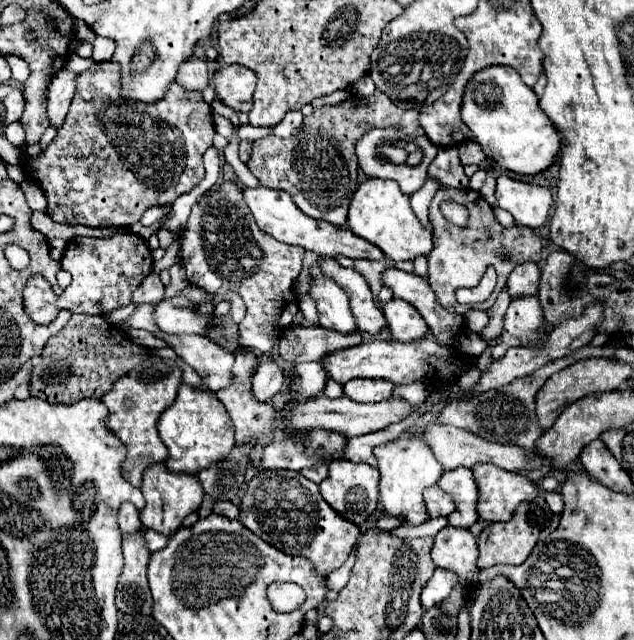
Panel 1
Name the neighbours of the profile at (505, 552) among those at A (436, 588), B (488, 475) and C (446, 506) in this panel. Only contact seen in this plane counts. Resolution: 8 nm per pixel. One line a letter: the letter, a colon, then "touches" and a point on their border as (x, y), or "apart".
A: apart
B: touches (514, 511)
C: apart

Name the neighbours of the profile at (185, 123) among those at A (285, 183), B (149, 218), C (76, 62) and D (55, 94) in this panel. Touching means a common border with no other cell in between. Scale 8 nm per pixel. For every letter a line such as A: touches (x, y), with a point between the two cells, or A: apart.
A: apart
B: touches (151, 207)
C: touches (87, 69)
D: touches (70, 101)

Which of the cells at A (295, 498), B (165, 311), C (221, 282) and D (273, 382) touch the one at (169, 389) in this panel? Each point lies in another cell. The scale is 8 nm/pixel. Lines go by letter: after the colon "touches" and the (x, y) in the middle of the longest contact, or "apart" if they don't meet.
A: apart
B: apart
C: apart
D: apart

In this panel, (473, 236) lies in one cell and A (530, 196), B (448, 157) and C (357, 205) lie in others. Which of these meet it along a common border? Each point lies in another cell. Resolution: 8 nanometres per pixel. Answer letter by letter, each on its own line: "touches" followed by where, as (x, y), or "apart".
A: touches (527, 226)
B: touches (454, 187)
C: touches (431, 239)

